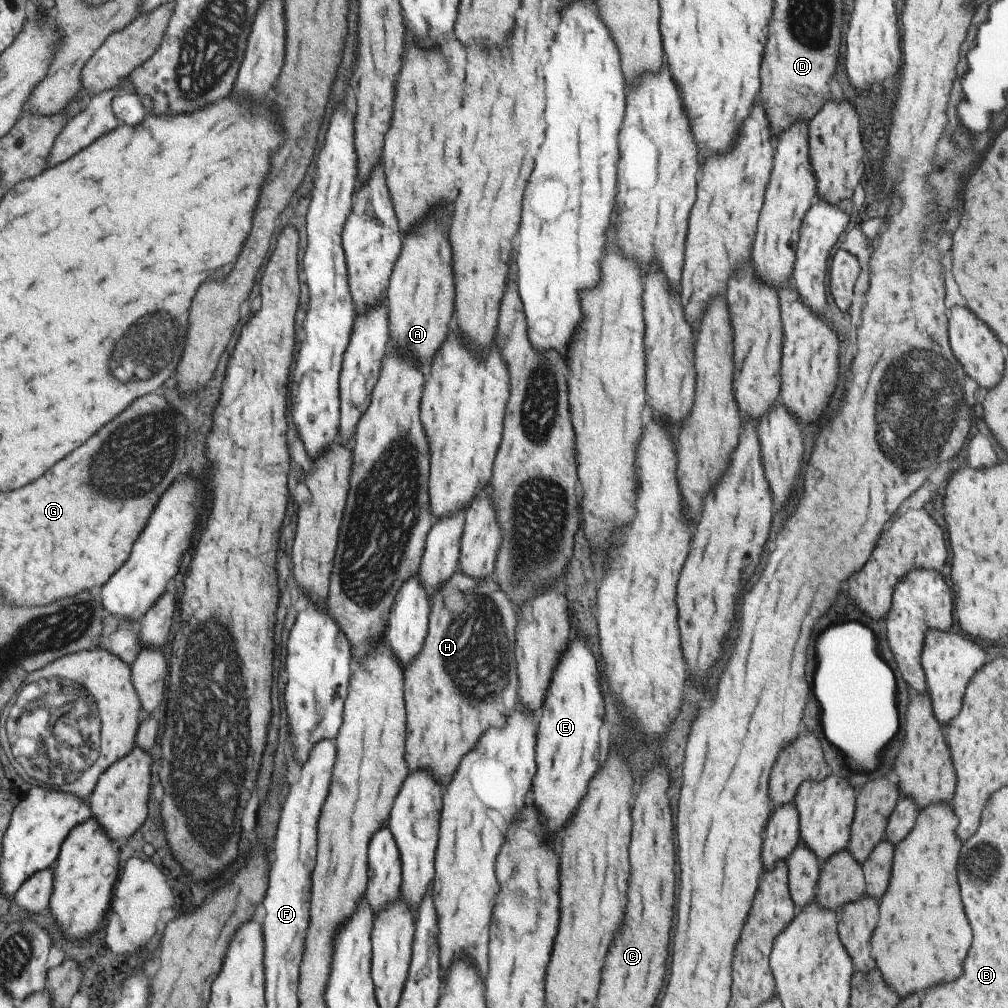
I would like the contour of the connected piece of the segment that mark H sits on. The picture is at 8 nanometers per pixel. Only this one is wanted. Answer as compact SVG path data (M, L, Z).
M457 570L449 577L449 580L432 596L431 606L428 614L428 627L423 643L423 648L419 651L417 657L410 662L406 669L403 669L403 690L404 690L404 711L407 714L407 730L405 730L405 762L409 768L409 773L415 771L427 771L433 774L433 778L439 783L442 779L451 778L455 774L460 760L471 751L477 744L482 734L489 728L495 727L500 729L504 726L506 716L513 711L518 705L518 678L513 672L515 668L515 658L513 658L513 640L515 640L515 610L509 606L509 601L503 596L503 592L495 586L492 576L489 579L475 579L465 577Z

